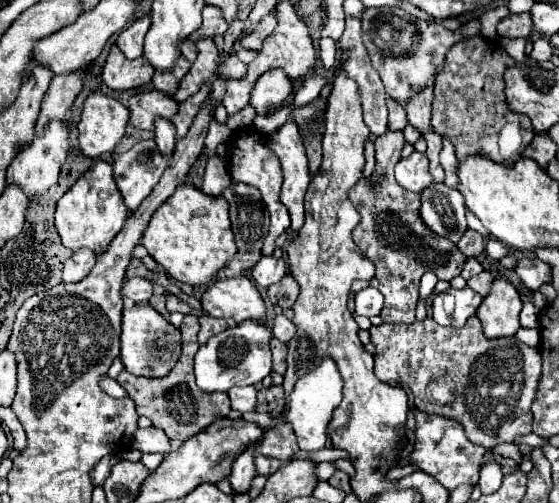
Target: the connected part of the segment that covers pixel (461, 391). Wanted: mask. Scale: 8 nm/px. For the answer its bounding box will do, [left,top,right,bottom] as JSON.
[370,315,542,449]

